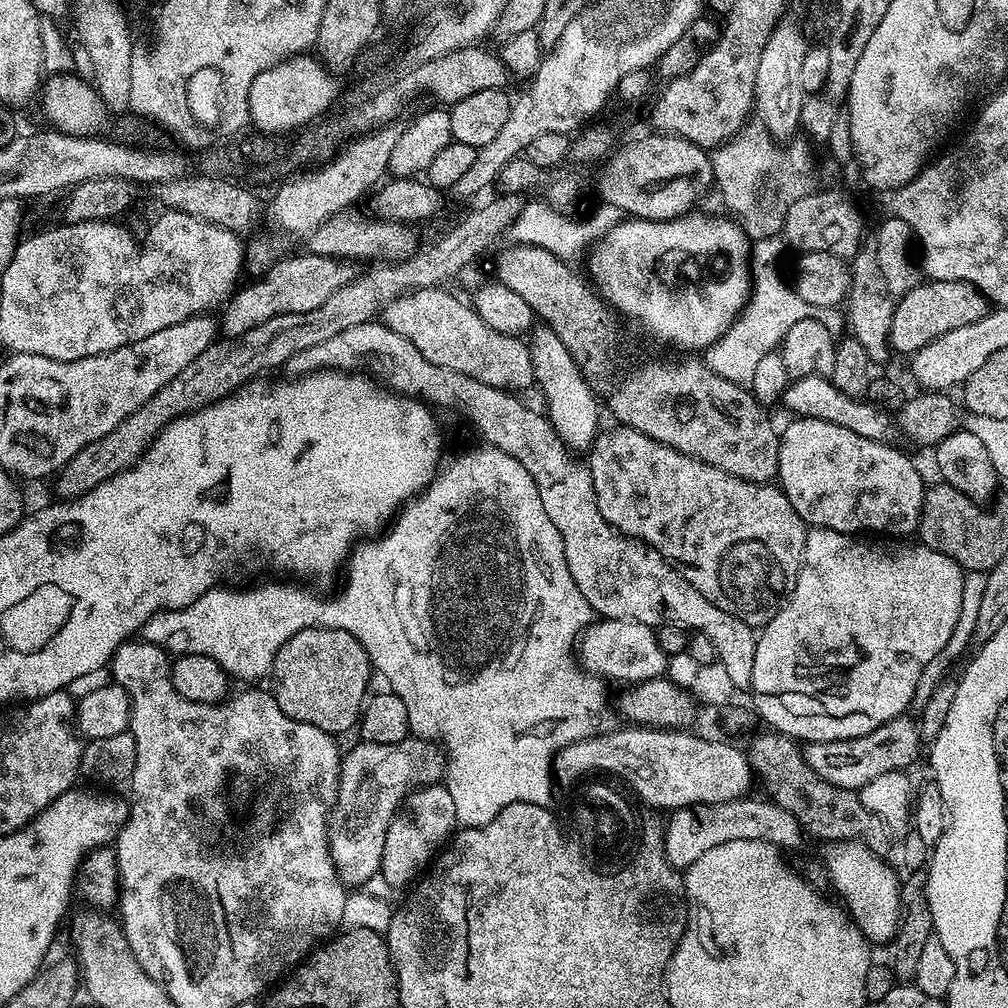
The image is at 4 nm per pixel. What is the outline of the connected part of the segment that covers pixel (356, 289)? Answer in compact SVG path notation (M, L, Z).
M498 194L497 197L468 212L441 240L421 247L412 256L395 262L380 262L369 272L361 271L355 280L350 281L340 290L334 290L322 306L314 310L305 310L302 314L278 314L278 318L269 318L262 326L254 326L254 330L246 330L246 334L235 338L220 338L210 345L182 374L178 374L150 402L146 402L134 414L130 414L106 438L93 444L87 444L70 462L66 462L59 472L55 473L56 492L61 501L77 500L85 496L94 486L106 482L114 474L135 468L137 462L144 457L149 446L156 441L156 435L166 425L185 416L187 412L199 412L207 404L213 404L223 396L231 396L242 384L257 379L261 374L268 374L271 368L283 369L294 354L302 354L302 350L310 350L310 346L322 346L322 342L330 342L334 334L342 334L342 330L350 330L350 326L362 326L375 321L384 311L384 307L394 298L405 296L408 292L423 288L439 288L447 285L475 256L480 255L498 236L507 233L522 207L522 200L516 194Z

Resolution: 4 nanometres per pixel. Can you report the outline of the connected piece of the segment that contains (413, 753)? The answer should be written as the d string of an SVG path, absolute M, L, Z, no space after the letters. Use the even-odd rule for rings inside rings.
M407 738L396 745L380 745L359 742L343 753L340 762L338 798L328 811L328 845L330 858L346 886L363 886L368 878L381 871L383 842L392 819L400 811L405 800L416 789L425 785L439 785L446 776L446 757L439 744L419 738Z

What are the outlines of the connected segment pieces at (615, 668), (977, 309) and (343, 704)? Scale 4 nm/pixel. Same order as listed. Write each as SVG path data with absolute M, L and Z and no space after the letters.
M597 619L584 629L578 641L578 660L584 671L605 681L659 680L668 671L670 657L659 648L653 625L633 620Z
M921 282L914 286L914 290L895 301L888 343L893 353L911 354L950 330L958 330L960 326L970 326L972 322L978 322L978 318L982 318L989 310L989 300L966 282Z
M307 628L294 634L278 650L270 680L276 683L274 695L282 714L291 720L318 726L318 730L341 734L357 727L372 676L372 659L354 634L341 628Z

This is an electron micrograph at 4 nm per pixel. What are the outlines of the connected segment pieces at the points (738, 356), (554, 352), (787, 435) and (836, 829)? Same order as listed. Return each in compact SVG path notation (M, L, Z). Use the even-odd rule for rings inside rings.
M766 239L757 240L751 245L750 276L754 283L750 288L748 302L744 305L743 310L740 311L736 321L706 349L706 363L708 367L714 370L714 374L718 374L722 378L726 378L730 382L741 386L751 385L755 366L761 361L763 355L773 351L779 345L780 341L784 339L786 330L790 330L790 326L794 326L794 322L811 316L814 312L810 305L796 296L796 291L792 286L787 283L784 285L784 280L780 277L780 256L776 253L776 248L772 243L771 239Z
M538 322L532 326L528 334L528 345L531 350L533 379L542 388L548 420L571 451L587 451L600 431L600 408L593 387L584 379L576 360L548 324Z
M818 418L789 419L789 424L782 428L779 433L780 449L778 450L778 487L786 494L790 506L804 519L805 525L814 528L825 528L835 532L847 532L849 534L868 534L864 532L889 532L892 538L908 538L908 535L915 533L920 526L920 515L924 505L924 493L926 483L920 477L920 472L916 469L916 464L904 452L899 452L896 448L891 448L891 443L882 440L871 440L862 438L862 434L854 434L854 430L846 430L846 426L834 426L834 422L822 422Z
M764 730L749 742L746 755L759 787L761 784L768 791L765 792L767 799L788 810L809 837L817 836L820 842L854 840L877 854L883 853L883 848L890 843L884 823L872 813L871 807L853 789L834 786L826 782L826 778L818 778L818 774L810 770L797 741L779 732Z

